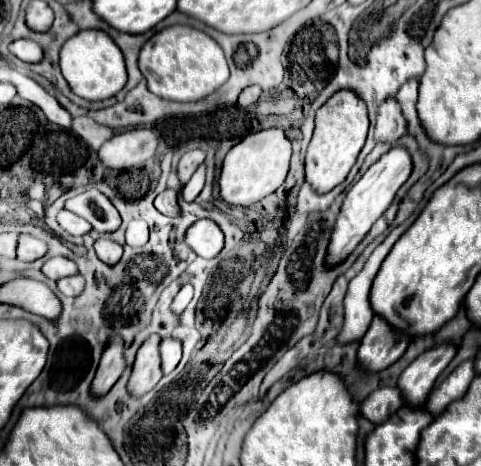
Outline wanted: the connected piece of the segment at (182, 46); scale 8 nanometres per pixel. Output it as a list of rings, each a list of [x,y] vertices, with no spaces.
[[[172,25],[152,35],[140,51],[138,67],[154,95],[180,103],[200,101],[220,89],[228,79],[228,65],[220,45],[206,33],[188,25]]]

